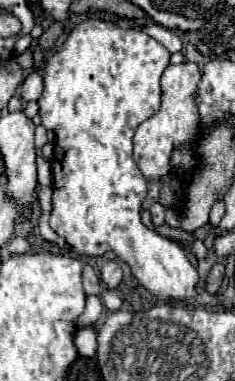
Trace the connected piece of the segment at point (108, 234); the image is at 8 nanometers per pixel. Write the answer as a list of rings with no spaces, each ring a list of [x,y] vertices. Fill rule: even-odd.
[[[86,20],[72,28],[44,66],[44,92],[38,98],[38,114],[42,124],[56,132],[50,226],[66,238],[76,254],[102,256],[104,252],[114,252],[130,266],[136,280],[160,302],[182,302],[198,294],[198,272],[176,242],[142,224],[140,212],[148,182],[132,158],[134,130],[160,108],[160,76],[168,64],[170,52],[148,34],[132,28],[118,28],[106,20]]]

